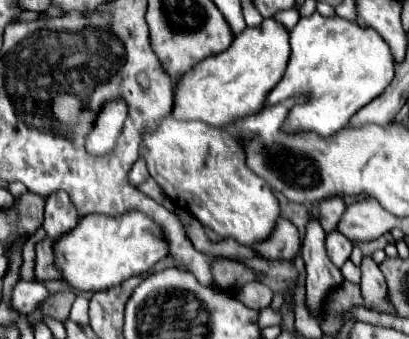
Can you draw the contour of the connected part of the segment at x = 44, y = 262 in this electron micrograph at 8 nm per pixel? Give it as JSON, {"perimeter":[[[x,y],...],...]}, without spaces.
{"perimeter":[[[43,238],[35,244],[35,276],[37,280],[59,278],[59,272],[53,266],[53,240]]]}

